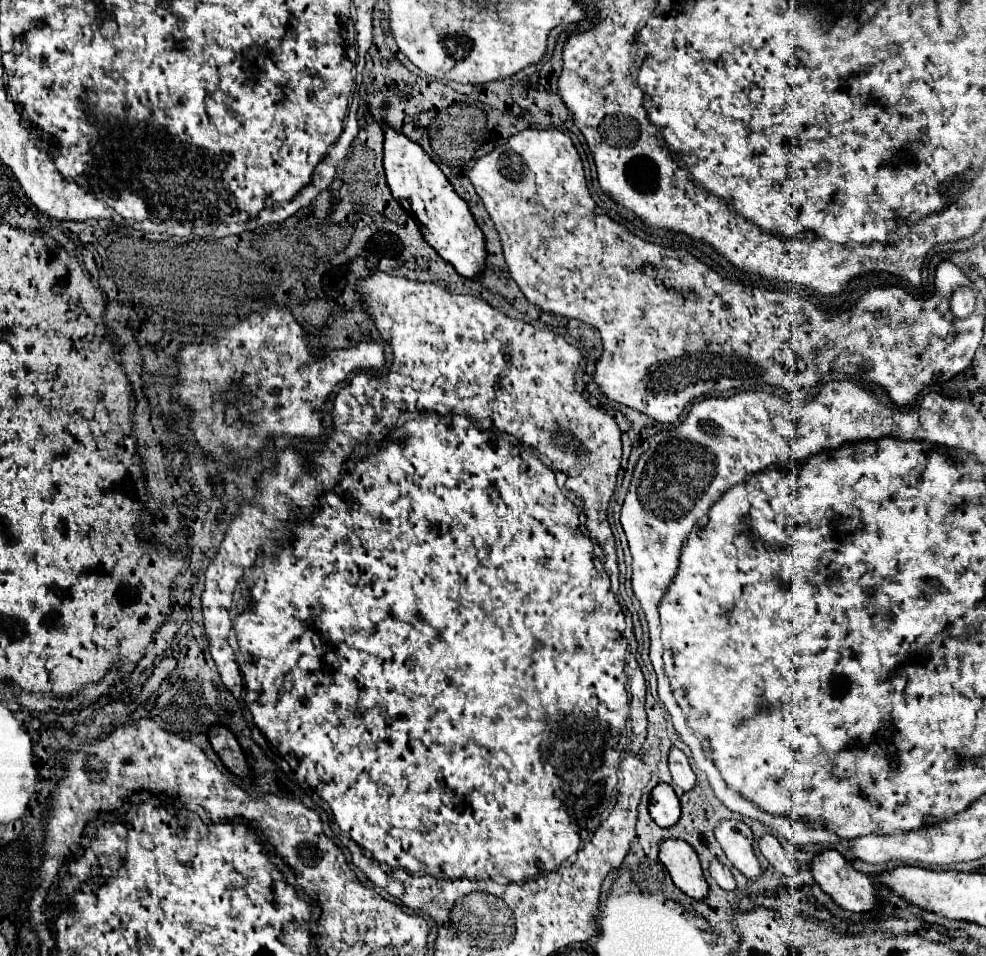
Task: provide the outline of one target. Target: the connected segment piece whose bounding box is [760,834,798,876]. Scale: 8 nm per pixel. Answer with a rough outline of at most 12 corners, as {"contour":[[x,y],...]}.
{"contour":[[770,834],[762,836],[760,852],[778,872],[794,876],[796,860]]}

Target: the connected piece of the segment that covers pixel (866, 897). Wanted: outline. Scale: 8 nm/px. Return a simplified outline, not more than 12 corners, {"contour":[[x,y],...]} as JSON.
{"contour":[[838,850],[812,862],[814,880],[850,912],[880,904],[874,880]]}

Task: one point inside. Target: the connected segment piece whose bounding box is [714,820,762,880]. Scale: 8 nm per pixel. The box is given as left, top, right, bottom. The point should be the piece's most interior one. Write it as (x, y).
(735, 837)

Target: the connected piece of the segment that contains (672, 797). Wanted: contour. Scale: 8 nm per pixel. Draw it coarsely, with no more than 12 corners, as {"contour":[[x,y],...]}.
{"contour":[[672,786],[650,794],[650,816],[660,828],[680,820],[680,800]]}

